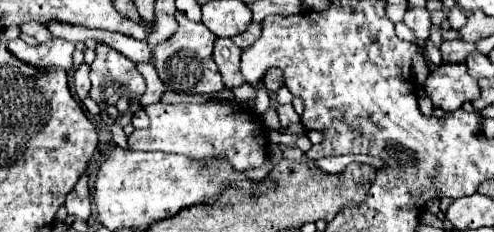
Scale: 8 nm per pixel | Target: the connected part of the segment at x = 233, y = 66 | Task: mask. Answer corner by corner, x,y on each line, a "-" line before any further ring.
218,37
214,43
214,61
222,73
222,81
226,89
238,87
244,83
244,77
240,73
240,55
242,49
234,45
232,39
228,37

